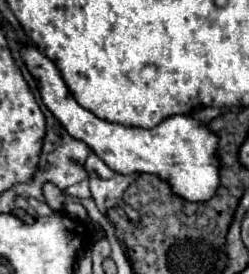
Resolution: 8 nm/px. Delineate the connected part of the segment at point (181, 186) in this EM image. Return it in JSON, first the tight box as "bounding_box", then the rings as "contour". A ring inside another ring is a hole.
{"bounding_box":[21,44,217,202],"contour":[[[33,44],[21,46],[21,58],[27,64],[29,72],[37,78],[41,98],[51,114],[61,122],[61,126],[77,140],[91,146],[91,150],[113,170],[119,174],[161,174],[161,178],[169,178],[169,184],[181,198],[189,198],[191,202],[205,202],[205,198],[213,196],[217,190],[217,162],[213,162],[213,150],[217,148],[217,138],[209,134],[209,128],[199,120],[177,114],[159,122],[155,128],[129,128],[121,124],[111,124],[107,120],[97,118],[93,112],[85,110],[77,104],[77,100],[67,90],[57,66],[41,54]]]}

